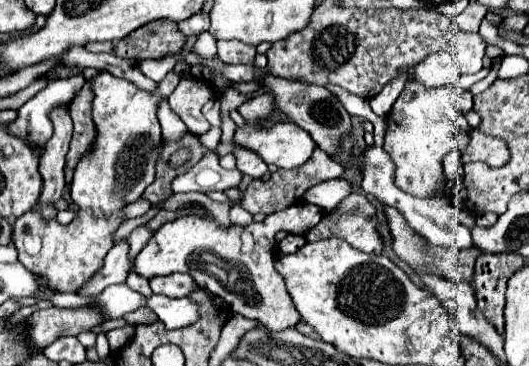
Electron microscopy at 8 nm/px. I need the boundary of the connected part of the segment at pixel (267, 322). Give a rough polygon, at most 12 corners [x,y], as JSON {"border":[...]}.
{"border":[[302,202],[244,228],[182,216],[134,260],[146,280],[190,274],[268,332],[302,318],[272,266],[274,234],[324,210]]}

